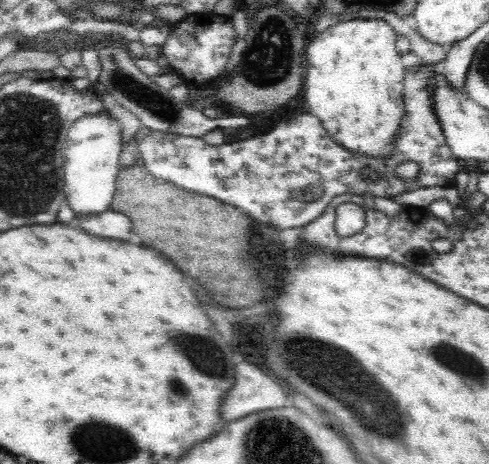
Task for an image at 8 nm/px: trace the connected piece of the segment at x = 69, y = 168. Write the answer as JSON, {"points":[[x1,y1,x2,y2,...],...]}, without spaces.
{"points":[[107,111,86,114,78,118,68,130,63,142,65,196,75,216,98,213,110,205,121,166,119,156,123,150,123,133,119,120]]}

